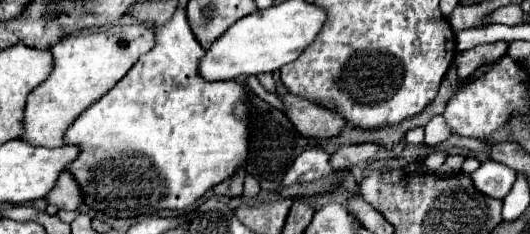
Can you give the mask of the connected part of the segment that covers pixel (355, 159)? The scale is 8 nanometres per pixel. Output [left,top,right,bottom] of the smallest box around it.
[331,143,379,169]

